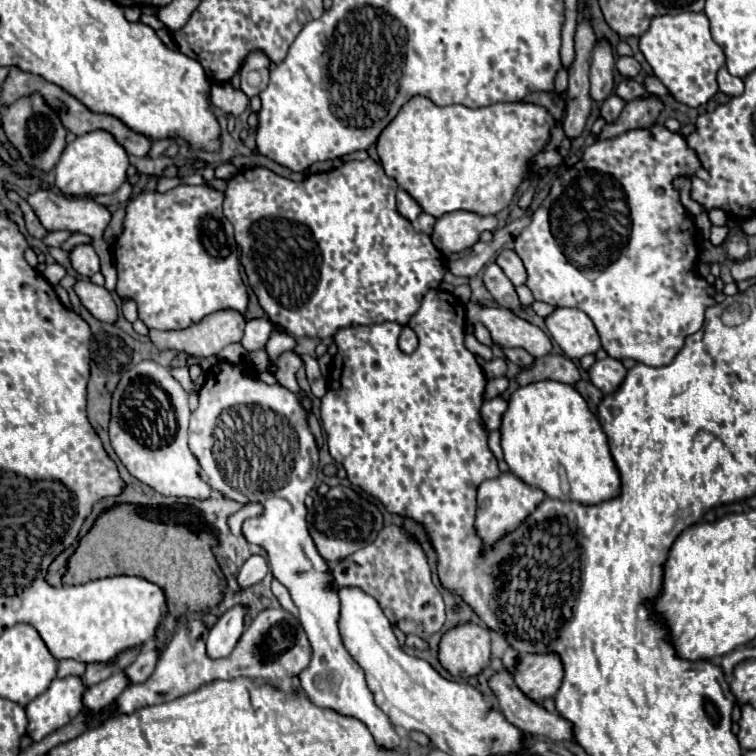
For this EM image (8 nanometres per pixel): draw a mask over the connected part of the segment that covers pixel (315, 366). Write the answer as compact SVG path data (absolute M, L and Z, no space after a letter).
M301 355L301 358L305 365L306 376L309 383L322 377L318 361L315 358L309 355Z

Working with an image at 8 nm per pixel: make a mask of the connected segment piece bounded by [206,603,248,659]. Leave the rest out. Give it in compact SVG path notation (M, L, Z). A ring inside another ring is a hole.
M238 603L232 609L228 609L224 615L218 617L216 625L210 629L208 643L206 643L208 655L212 659L226 657L234 649L234 645L238 643L240 635L246 629L244 627L244 617L246 615L248 615L248 605Z

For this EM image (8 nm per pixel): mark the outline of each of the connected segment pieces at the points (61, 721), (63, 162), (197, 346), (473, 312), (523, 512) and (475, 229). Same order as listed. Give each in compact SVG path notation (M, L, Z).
M70 675L64 679L54 679L46 693L26 705L26 735L32 741L40 741L70 723L82 711L82 693L84 685L80 677Z
M90 131L66 145L56 165L56 185L62 193L84 197L90 193L114 193L124 181L130 167L128 151L108 135L108 131Z
M224 309L224 311L216 311L206 315L202 321L186 327L186 329L178 329L178 331L156 331L150 329L150 339L158 349L176 349L176 351L186 351L192 353L194 357L212 357L218 355L226 345L230 343L240 343L244 337L244 325L246 319L244 315L240 315L238 311L232 309Z
M468 303L466 317L470 323L484 323L492 333L494 343L502 347L522 347L532 357L542 357L552 351L552 341L540 327L524 321L508 309L480 307L478 303Z
M502 473L496 479L488 479L478 487L478 511L476 511L476 533L484 539L484 543L492 545L504 533L516 529L544 499L544 491L526 485L514 473Z
M452 211L436 219L432 243L440 253L460 253L472 247L482 231L496 229L496 215L476 215L472 211Z

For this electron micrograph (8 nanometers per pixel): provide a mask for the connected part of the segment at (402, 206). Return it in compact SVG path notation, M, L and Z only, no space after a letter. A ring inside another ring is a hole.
M398 189L396 193L396 207L400 211L400 215L404 215L408 221L414 221L420 213L422 213L422 207L404 191L404 189Z

